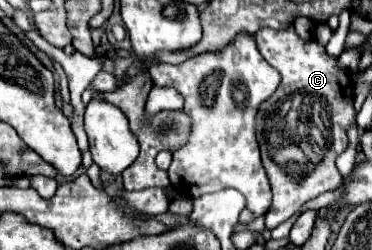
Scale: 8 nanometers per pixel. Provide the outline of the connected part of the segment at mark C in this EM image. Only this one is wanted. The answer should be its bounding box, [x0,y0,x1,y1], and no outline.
[256,26,356,230]

